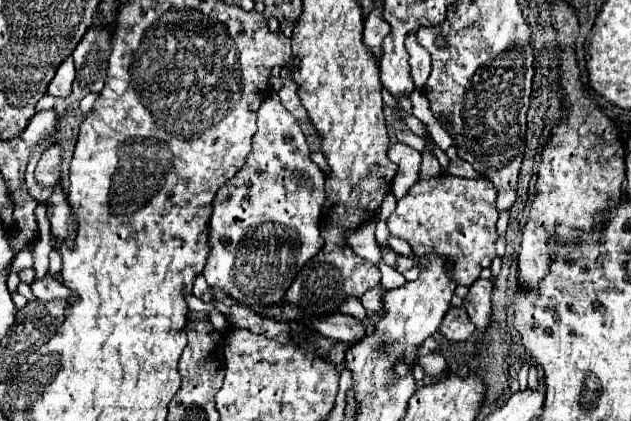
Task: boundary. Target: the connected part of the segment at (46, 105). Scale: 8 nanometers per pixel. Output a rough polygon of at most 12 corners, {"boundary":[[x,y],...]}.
{"boundary":[[90,27],[72,53],[72,95],[44,95],[36,109],[62,117],[70,103],[100,93],[108,69],[110,27]]}

